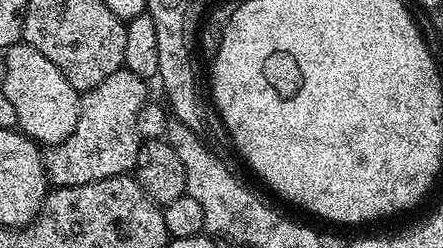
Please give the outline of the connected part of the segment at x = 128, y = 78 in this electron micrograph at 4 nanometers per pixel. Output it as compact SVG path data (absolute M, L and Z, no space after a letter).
M123 68L114 71L110 79L102 79L102 83L98 83L96 89L89 89L81 96L80 114L74 131L62 143L51 146L44 153L44 166L48 172L48 180L53 186L85 185L111 177L123 177L135 170L138 151L142 144L138 131L138 113L150 100L148 85L149 82L145 78L134 75L130 70Z

